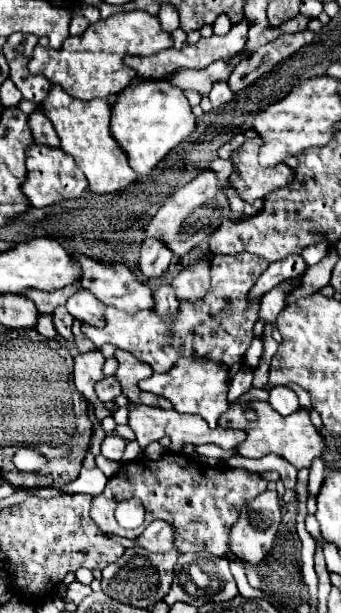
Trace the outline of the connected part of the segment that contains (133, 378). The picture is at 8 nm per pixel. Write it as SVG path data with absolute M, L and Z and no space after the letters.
M117 349L115 357L119 361L119 369L117 369L115 377L119 379L119 383L123 387L123 393L129 397L129 401L159 407L159 409L173 409L171 401L139 389L139 381L153 373L153 369L147 363L139 361L135 355L131 355L129 351L123 351L123 349Z

